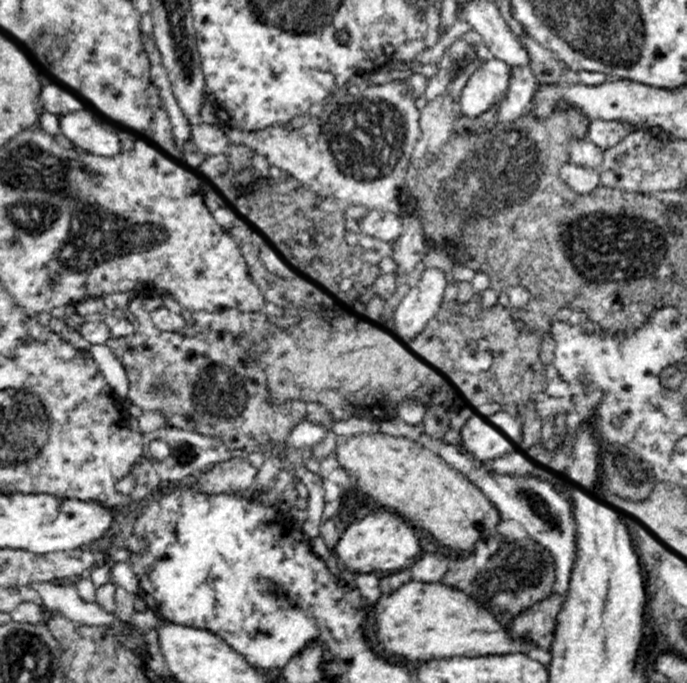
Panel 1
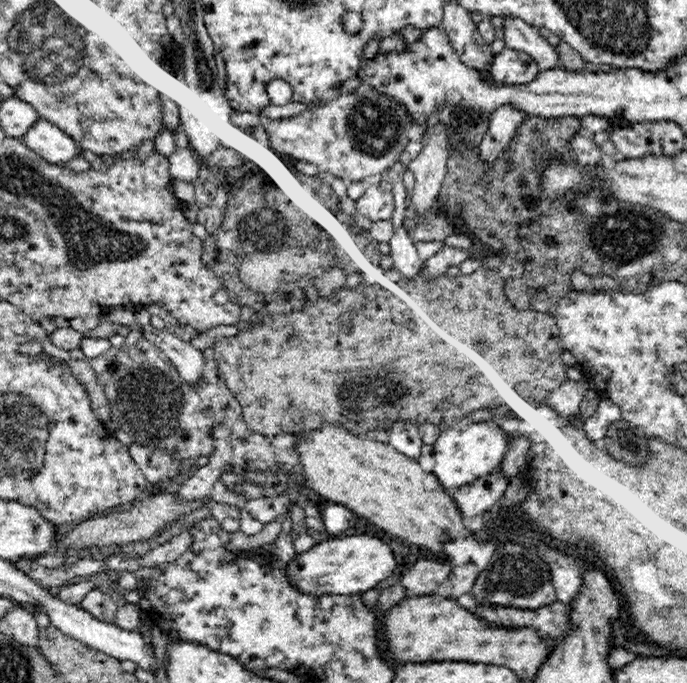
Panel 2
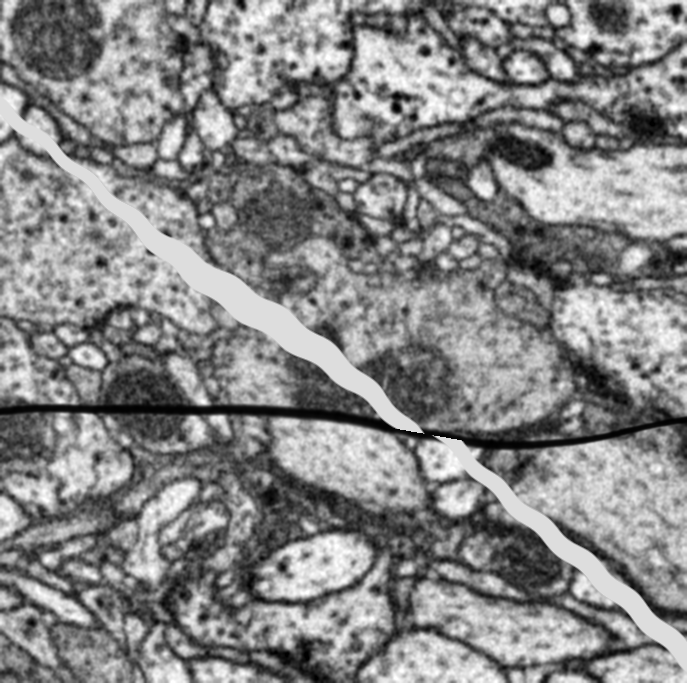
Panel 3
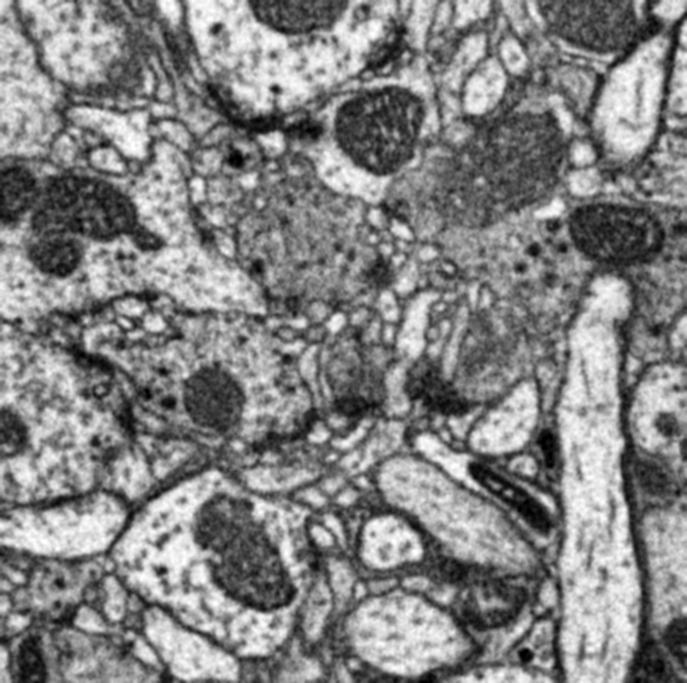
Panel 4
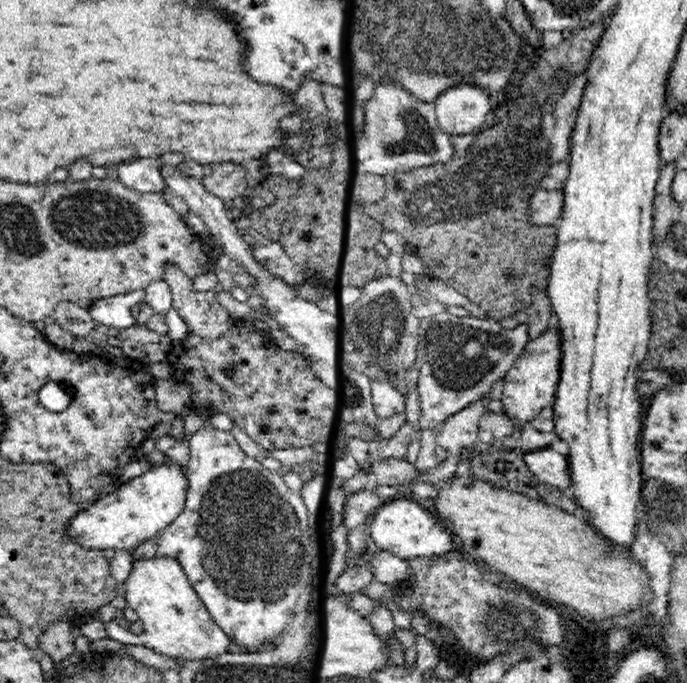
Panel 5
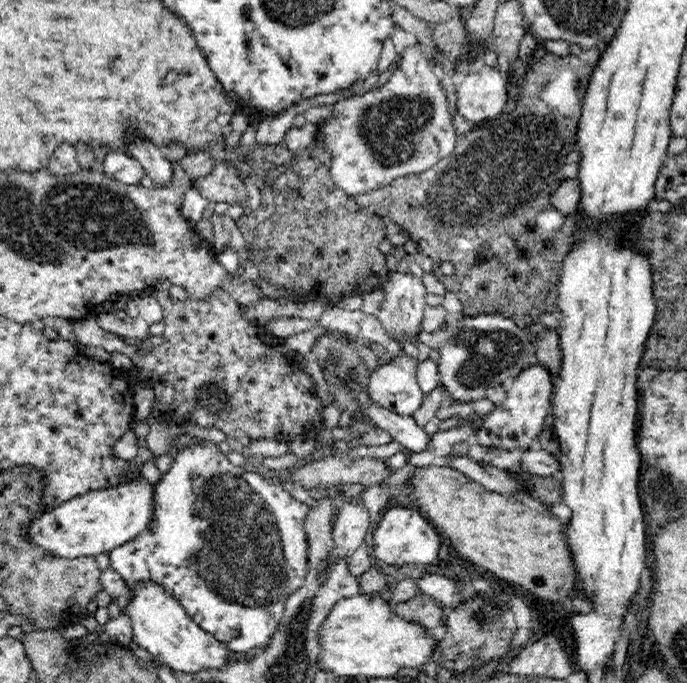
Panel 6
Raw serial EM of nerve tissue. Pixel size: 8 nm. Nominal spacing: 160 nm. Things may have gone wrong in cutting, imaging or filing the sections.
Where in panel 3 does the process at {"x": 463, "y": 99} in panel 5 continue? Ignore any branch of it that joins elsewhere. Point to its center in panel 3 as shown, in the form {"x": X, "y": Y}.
{"x": 526, "y": 69}

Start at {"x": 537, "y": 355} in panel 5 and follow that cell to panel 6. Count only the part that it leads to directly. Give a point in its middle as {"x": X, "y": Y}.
{"x": 522, "y": 417}

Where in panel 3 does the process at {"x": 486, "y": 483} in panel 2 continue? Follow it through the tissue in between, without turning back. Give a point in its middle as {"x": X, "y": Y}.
{"x": 454, "y": 500}

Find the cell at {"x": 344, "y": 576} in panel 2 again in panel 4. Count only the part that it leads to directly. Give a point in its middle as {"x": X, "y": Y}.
{"x": 386, "y": 543}

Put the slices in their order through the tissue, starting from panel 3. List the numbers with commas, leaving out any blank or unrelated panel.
3, 2, 1, 4, 6, 5

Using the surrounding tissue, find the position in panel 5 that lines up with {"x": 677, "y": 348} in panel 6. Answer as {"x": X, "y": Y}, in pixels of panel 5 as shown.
{"x": 671, "y": 348}

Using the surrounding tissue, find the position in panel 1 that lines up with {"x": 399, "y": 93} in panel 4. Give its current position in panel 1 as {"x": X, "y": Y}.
{"x": 393, "y": 101}

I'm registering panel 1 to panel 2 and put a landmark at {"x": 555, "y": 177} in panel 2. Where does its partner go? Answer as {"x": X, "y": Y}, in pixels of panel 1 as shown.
{"x": 545, "y": 190}

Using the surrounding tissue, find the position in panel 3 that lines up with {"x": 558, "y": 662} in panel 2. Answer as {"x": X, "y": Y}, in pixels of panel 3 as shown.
{"x": 559, "y": 655}

